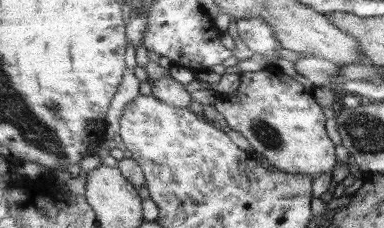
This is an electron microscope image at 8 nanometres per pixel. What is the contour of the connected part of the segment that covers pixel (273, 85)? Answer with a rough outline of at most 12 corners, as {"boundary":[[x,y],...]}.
{"boundary":[[272,66],[213,106],[254,152],[314,178],[338,164],[324,108]]}

